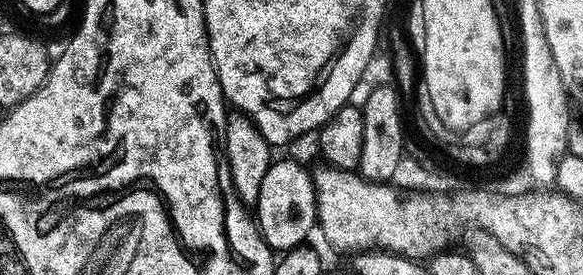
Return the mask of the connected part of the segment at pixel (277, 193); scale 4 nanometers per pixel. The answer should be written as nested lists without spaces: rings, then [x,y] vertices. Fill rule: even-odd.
[[[272,160],[269,171],[265,171],[265,180],[261,182],[257,224],[272,251],[295,249],[308,240],[311,228],[314,230],[317,225],[315,182],[309,169],[307,173],[306,167],[295,161]]]

